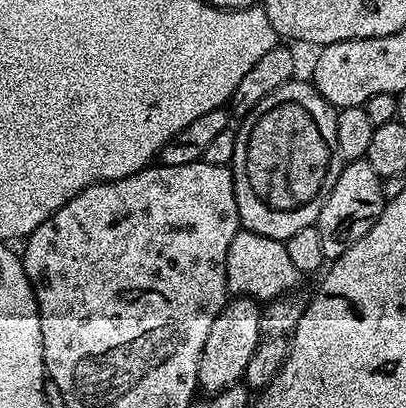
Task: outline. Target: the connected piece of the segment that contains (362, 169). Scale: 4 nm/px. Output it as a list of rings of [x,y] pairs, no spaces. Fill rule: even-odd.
[[[366,159],[362,161],[349,161],[344,164],[341,175],[337,175],[337,183],[333,183],[333,191],[329,191],[329,199],[325,199],[325,207],[321,207],[321,215],[317,222],[321,231],[321,248],[329,259],[345,255],[357,239],[373,227],[373,223],[381,215],[383,206],[384,178],[373,171]]]

